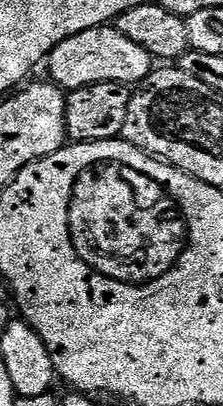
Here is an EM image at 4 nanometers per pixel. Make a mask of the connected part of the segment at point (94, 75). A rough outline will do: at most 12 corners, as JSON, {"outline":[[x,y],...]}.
{"outline":[[106,24],[45,58],[64,91],[135,87],[153,72],[145,47]]}

